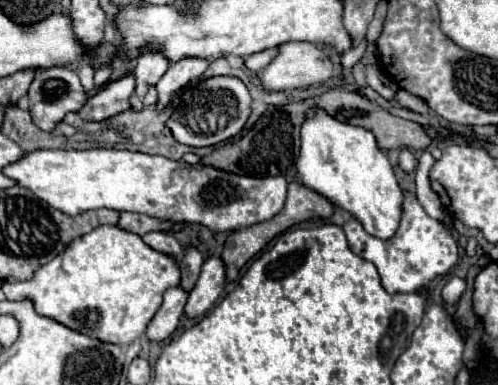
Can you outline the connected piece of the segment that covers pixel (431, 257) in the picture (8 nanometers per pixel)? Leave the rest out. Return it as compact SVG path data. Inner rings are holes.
M404 192L402 208L404 210L402 210L400 228L390 240L380 240L366 234L366 230L358 220L352 220L344 226L350 248L378 268L382 286L388 294L418 292L436 276L444 276L458 262L458 244L452 238L452 234L440 222L432 220L426 214L420 202L410 192Z

